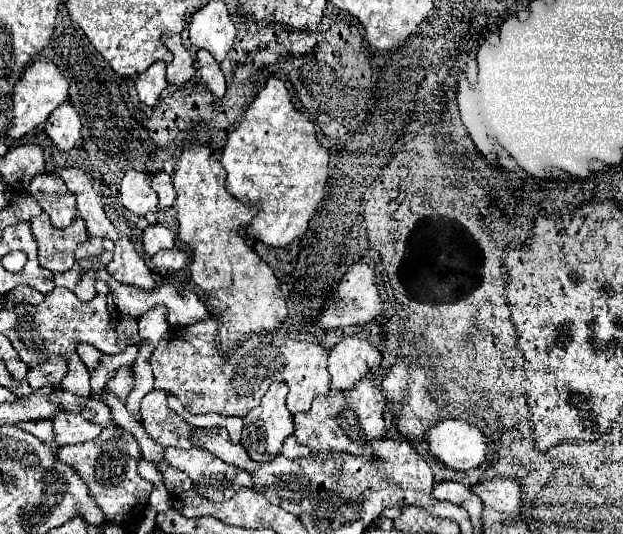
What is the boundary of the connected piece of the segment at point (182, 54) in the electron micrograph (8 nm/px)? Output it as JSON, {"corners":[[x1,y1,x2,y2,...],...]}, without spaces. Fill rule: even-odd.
{"corners":[[166,34,162,40,166,42,166,46,174,54,174,60,166,68,168,82,170,84,184,84,184,82,192,80,194,74,196,74,196,70,194,70,194,56,182,44,182,36,180,34]]}

